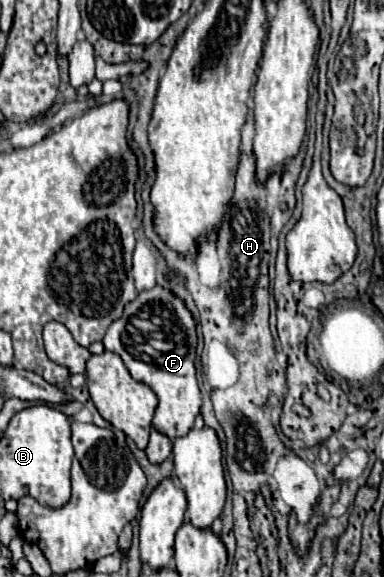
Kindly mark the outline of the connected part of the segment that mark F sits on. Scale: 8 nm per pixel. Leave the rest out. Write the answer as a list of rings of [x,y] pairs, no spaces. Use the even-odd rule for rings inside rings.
[[[162,285],[140,291],[138,297],[124,307],[124,315],[108,327],[102,343],[106,351],[114,351],[122,357],[136,381],[150,385],[150,389],[156,393],[160,403],[154,413],[156,429],[166,433],[170,439],[186,435],[186,431],[194,427],[200,413],[202,393],[194,367],[198,345],[196,321],[184,307],[182,299]],[[162,301],[174,305],[174,311],[162,311]]]

